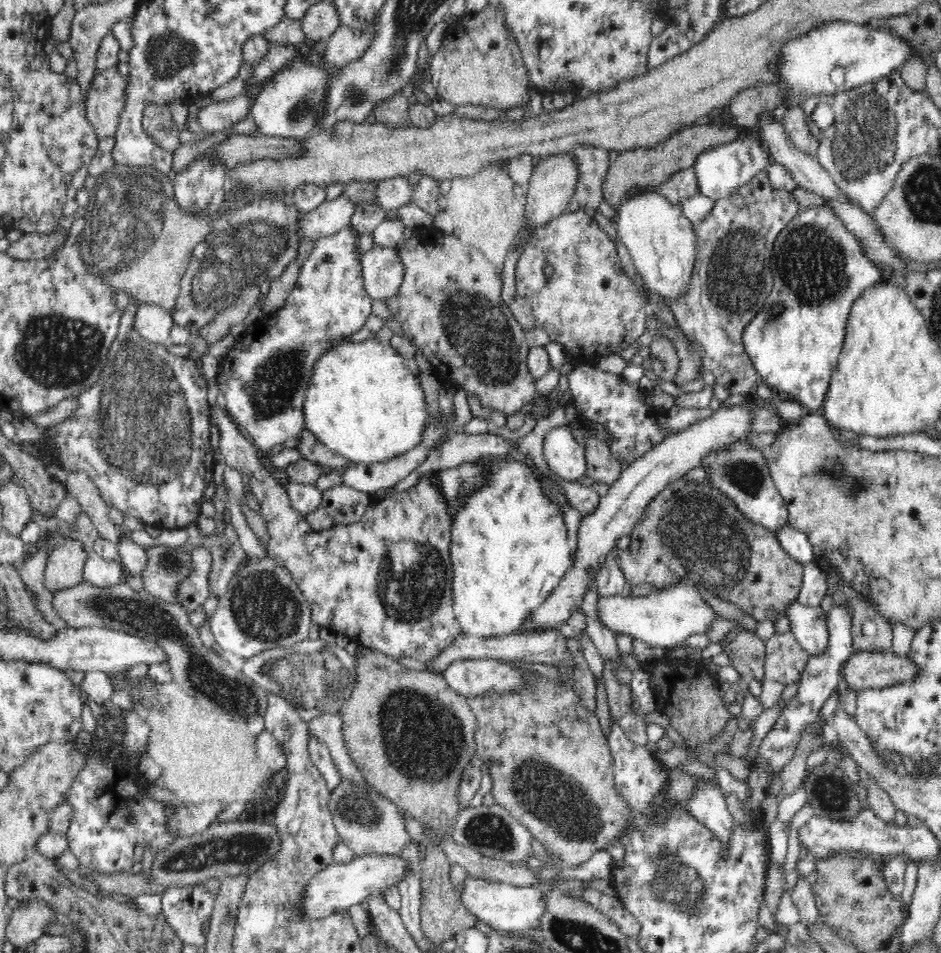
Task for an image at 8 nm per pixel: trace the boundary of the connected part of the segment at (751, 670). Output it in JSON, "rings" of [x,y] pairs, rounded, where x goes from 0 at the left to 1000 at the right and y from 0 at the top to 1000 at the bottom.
{"rings":[[[776,661],[772,667],[766,667],[769,672],[769,684],[774,685],[776,698],[794,714],[806,714],[810,717],[812,711],[812,690],[813,690],[813,673],[804,665],[797,663],[787,663],[786,661]]]}

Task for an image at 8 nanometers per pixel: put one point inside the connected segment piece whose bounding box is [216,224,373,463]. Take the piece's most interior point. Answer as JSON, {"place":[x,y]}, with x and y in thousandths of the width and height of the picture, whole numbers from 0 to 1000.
{"place":[279,397]}

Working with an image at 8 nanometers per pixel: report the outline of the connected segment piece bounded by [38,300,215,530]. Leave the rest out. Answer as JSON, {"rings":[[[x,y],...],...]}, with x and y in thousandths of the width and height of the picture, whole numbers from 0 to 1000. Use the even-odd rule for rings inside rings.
{"rings":[[[137,315],[136,321],[129,329],[124,354],[122,355],[122,359],[119,360],[117,371],[114,374],[113,386],[111,386],[104,402],[83,416],[85,422],[83,422],[83,428],[81,428],[79,437],[72,443],[64,443],[60,447],[51,448],[49,462],[40,466],[47,468],[45,470],[47,480],[62,475],[63,490],[71,496],[82,494],[91,496],[104,511],[107,522],[114,530],[120,529],[121,533],[124,533],[133,540],[148,544],[155,552],[168,552],[170,556],[193,555],[209,547],[210,541],[214,539],[213,531],[218,527],[217,514],[226,505],[228,471],[222,464],[225,444],[224,427],[220,420],[220,398],[217,397],[215,389],[213,389],[208,374],[190,375],[184,373],[181,368],[176,367],[174,362],[168,363],[166,360],[157,360],[147,352],[147,347],[141,342],[147,320],[149,319],[143,319],[143,315]]]}

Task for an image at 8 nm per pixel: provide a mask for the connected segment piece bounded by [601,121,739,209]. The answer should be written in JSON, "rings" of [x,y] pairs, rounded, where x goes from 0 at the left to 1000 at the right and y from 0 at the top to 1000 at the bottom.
{"rings":[[[766,127],[764,130],[740,130],[735,134],[718,140],[718,143],[714,143],[712,147],[701,148],[692,154],[675,154],[666,158],[659,158],[656,167],[647,171],[642,186],[639,196],[641,210],[646,212],[650,218],[656,219],[662,206],[672,197],[683,196],[689,198],[689,201],[695,201],[714,183],[735,175],[742,164],[749,157],[781,147],[784,136],[770,127]]]}

